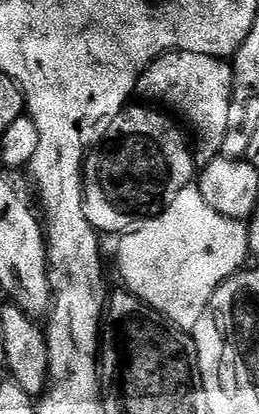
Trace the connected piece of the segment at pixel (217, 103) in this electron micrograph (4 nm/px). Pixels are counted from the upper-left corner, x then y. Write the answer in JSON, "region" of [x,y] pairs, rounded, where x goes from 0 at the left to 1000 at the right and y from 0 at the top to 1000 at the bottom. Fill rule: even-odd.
{"region":[[[668,121],[614,133],[537,181],[529,227],[533,234],[552,234],[541,239],[583,251],[633,246],[649,256],[641,263],[664,278],[695,287],[707,283],[737,302],[753,396],[757,403],[780,406],[861,372],[869,329],[884,319],[884,251],[903,191],[900,159],[888,147],[761,126]]]}

